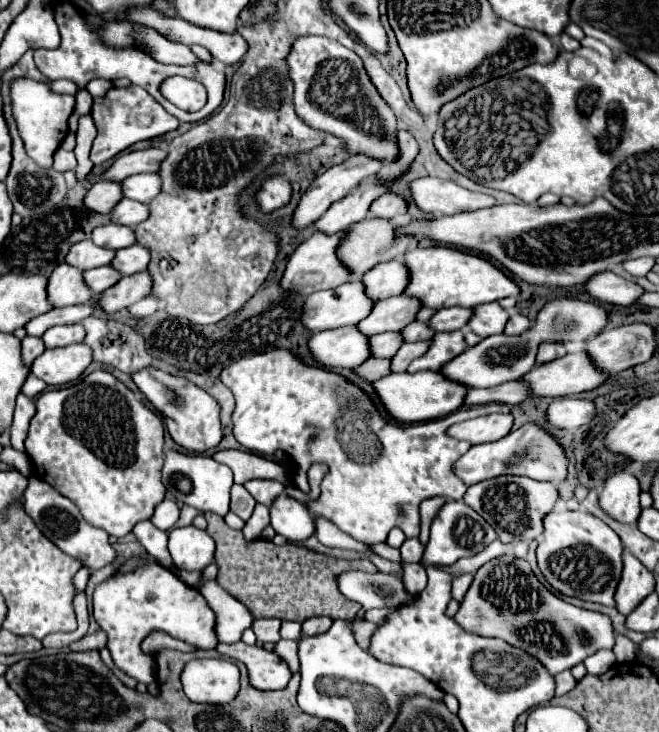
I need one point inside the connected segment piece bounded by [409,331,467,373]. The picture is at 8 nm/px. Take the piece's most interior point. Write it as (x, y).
(446, 346)

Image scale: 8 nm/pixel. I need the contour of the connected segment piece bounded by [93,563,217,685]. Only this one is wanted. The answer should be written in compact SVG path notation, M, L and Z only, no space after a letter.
M151 563L151 567L139 567L139 571L127 575L113 575L109 581L99 585L93 595L93 617L109 635L107 647L111 649L117 667L147 685L155 681L155 661L151 655L145 655L139 645L149 631L163 629L197 649L217 647L213 609L197 589L185 585L159 563Z

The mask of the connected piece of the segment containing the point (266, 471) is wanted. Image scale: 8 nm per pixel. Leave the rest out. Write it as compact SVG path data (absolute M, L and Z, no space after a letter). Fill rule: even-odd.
M227 449L227 451L217 451L213 459L229 465L233 471L233 481L239 485L251 479L273 479L283 483L285 487L291 487L289 475L279 463L259 457L255 453L247 453L241 449Z

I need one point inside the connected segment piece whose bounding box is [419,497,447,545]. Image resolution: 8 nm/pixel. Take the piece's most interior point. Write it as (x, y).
(427, 509)

